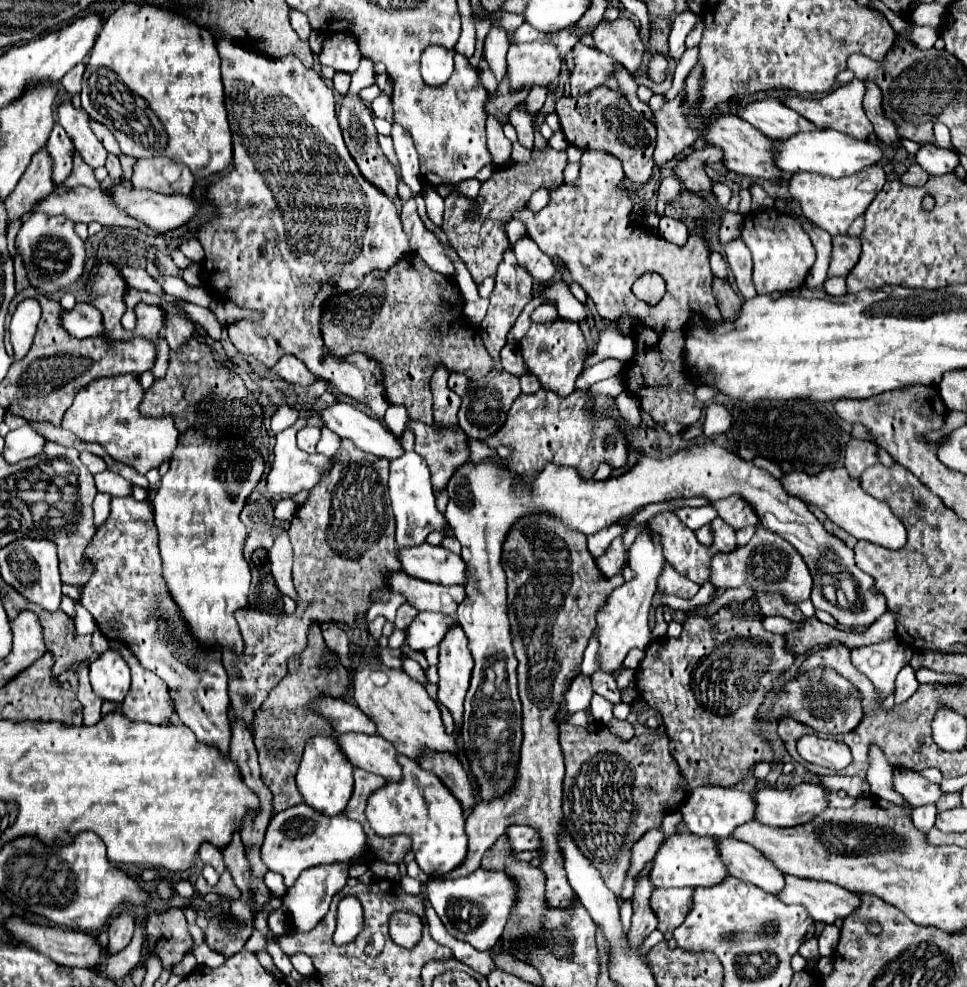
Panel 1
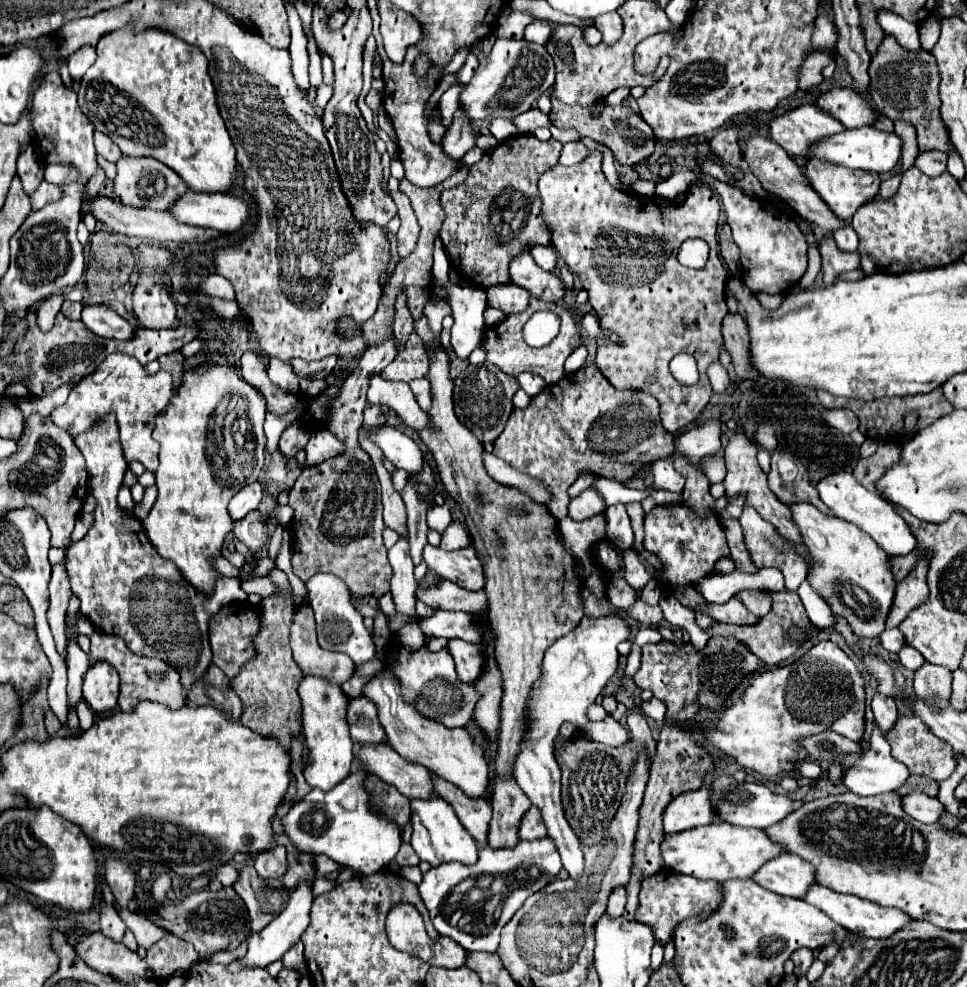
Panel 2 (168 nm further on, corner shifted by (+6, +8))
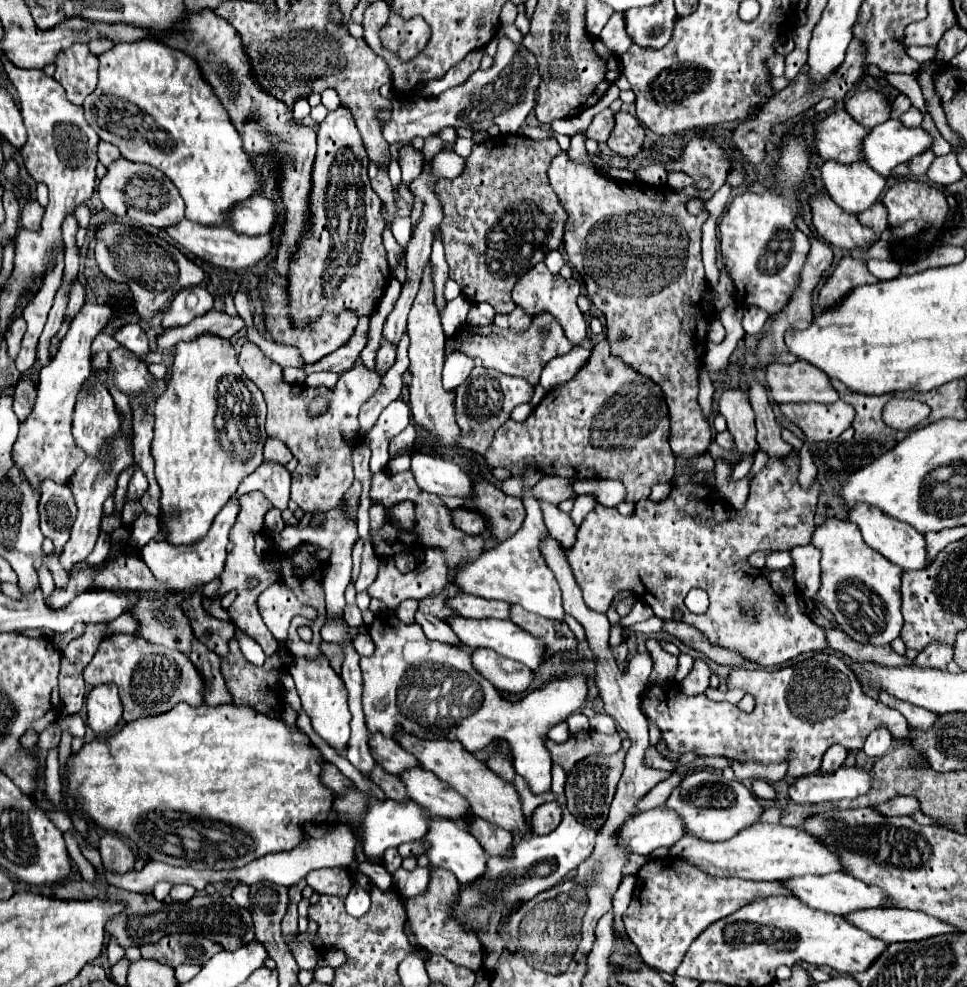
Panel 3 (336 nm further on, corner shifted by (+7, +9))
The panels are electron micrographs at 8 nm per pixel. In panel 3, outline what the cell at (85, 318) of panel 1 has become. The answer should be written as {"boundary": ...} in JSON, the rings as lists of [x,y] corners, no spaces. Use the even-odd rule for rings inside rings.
{"boundary":[[[128,324],[120,330],[116,330],[114,338],[128,350],[132,350],[136,356],[142,356],[142,354],[148,354],[150,352],[150,346],[148,346],[148,338],[144,334],[144,330],[138,326],[138,324]]]}

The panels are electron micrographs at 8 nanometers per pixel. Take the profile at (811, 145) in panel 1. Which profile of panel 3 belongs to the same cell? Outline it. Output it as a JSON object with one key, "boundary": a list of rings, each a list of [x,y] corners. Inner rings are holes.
{"boundary":[[[886,120],[870,130],[864,138],[862,154],[870,168],[890,176],[890,170],[910,158],[924,154],[934,144],[934,138],[922,128],[908,128],[900,120]]]}

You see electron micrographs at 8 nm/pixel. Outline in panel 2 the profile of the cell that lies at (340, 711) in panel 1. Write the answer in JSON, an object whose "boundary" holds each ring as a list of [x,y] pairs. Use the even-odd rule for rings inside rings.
{"boundary":[[[365,697],[349,699],[347,723],[349,723],[349,733],[353,743],[381,743],[387,739],[377,719],[375,705]]]}

